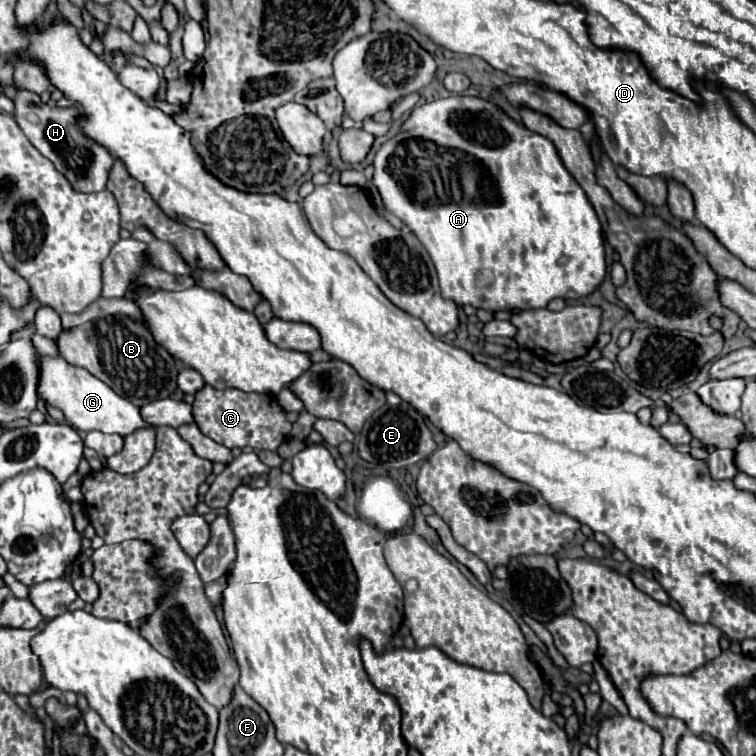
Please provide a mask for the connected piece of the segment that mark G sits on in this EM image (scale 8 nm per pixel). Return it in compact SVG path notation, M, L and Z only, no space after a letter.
M41 357L41 375L39 375L39 397L49 405L59 407L67 423L79 431L101 431L117 433L121 437L131 435L139 427L151 427L141 417L141 409L131 401L119 397L109 385L93 377L89 371L69 365L63 357Z

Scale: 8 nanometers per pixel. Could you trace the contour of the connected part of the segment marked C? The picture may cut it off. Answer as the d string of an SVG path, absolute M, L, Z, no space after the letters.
M205 385L199 393L195 393L193 417L197 427L211 437L213 441L229 447L229 449L269 449L277 451L281 443L285 443L291 435L291 423L287 421L285 409L279 405L277 397L265 393L245 393L241 389L215 389Z

